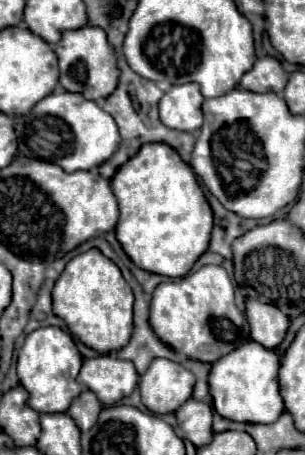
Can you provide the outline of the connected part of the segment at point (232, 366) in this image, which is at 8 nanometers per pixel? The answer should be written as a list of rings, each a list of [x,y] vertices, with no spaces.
[[[245,342],[241,348],[229,352],[211,366],[209,390],[217,414],[235,422],[259,422],[271,424],[283,412],[283,398],[279,394],[279,358],[273,350],[263,348],[257,342]]]

